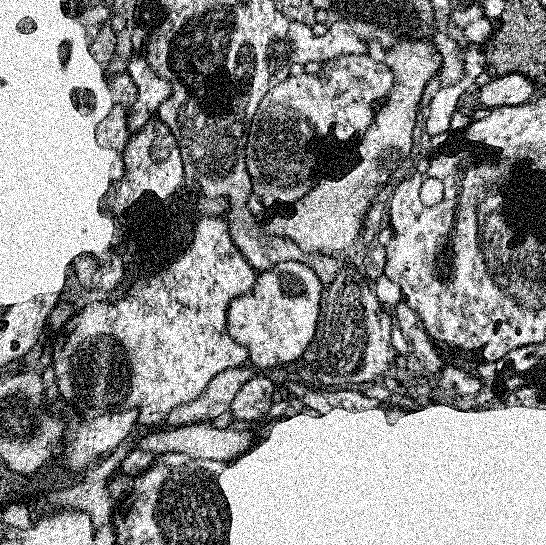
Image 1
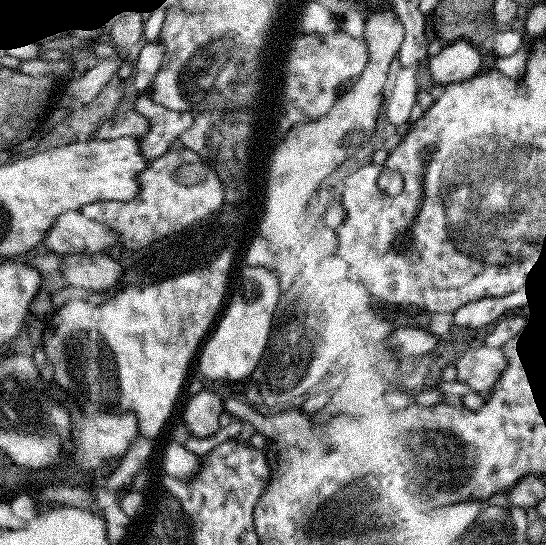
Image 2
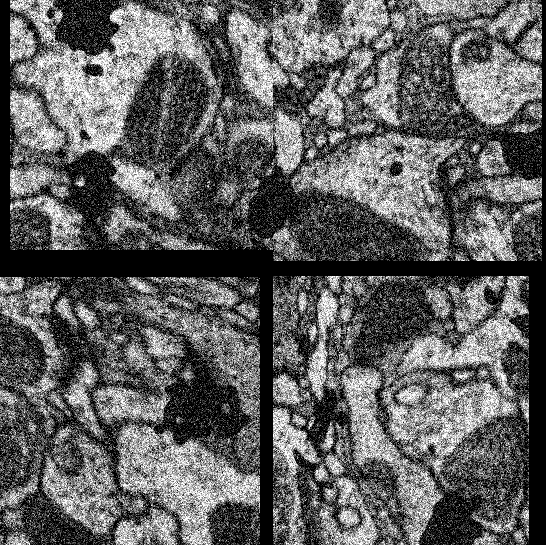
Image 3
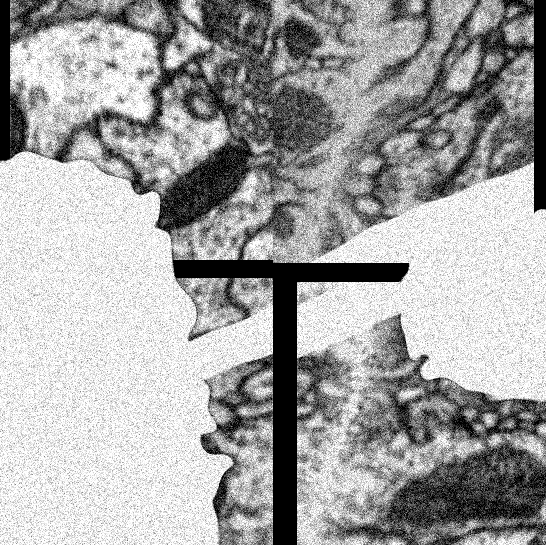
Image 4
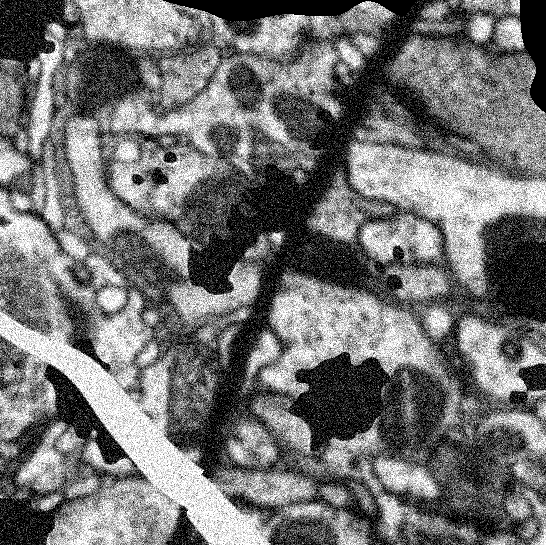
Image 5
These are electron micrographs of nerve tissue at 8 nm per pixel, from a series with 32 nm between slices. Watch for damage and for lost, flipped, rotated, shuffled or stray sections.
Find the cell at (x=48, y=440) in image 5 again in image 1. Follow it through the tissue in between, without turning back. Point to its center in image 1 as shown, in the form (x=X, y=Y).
(x=456, y=380)

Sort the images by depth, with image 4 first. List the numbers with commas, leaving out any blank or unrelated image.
4, 2, 1, 3, 5

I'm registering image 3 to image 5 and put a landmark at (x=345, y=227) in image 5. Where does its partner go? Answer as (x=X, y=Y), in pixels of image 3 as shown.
(x=102, y=522)

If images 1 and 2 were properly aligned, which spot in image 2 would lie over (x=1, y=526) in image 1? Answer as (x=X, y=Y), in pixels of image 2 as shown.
(x=8, y=518)

